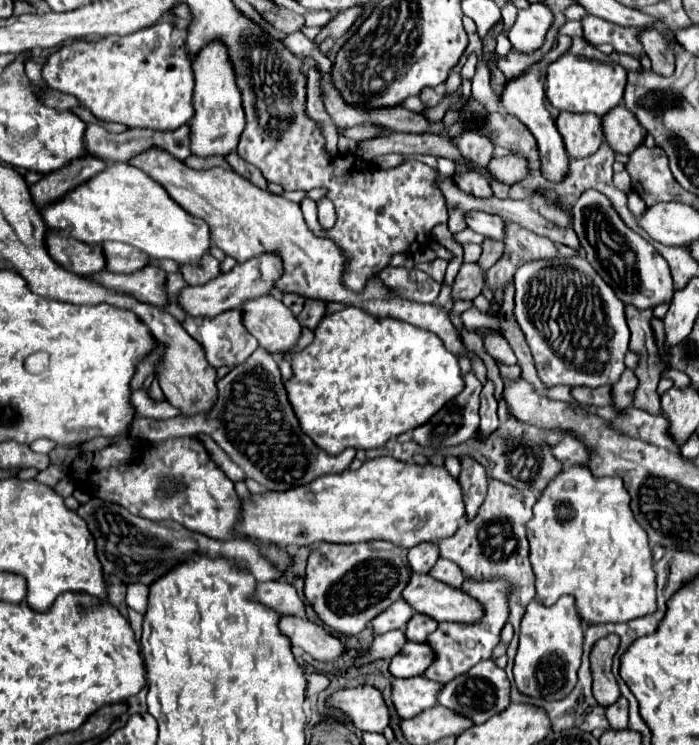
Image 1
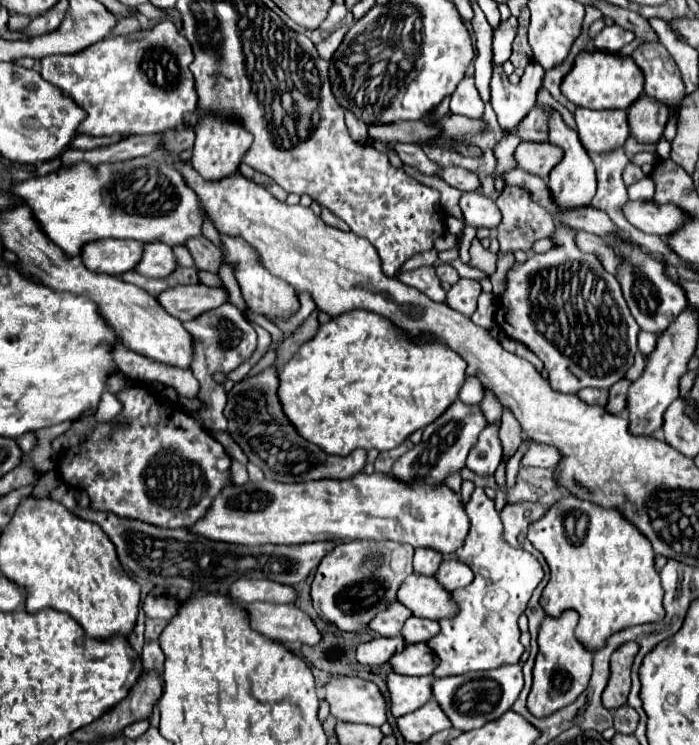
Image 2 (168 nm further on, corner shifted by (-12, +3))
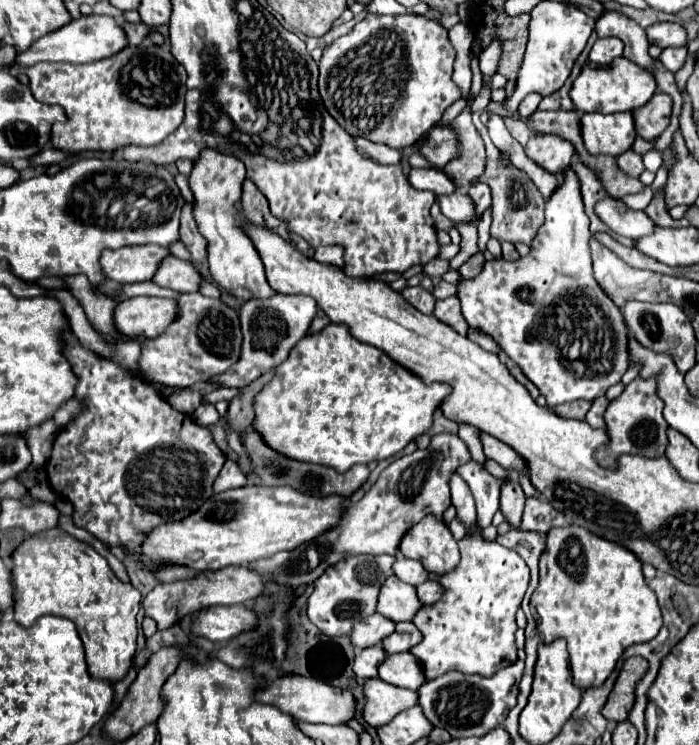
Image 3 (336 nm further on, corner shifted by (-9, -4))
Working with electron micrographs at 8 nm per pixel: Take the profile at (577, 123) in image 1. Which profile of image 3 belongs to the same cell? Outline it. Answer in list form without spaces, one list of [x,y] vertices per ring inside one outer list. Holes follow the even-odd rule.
[[[633,112],[621,114],[583,114],[581,134],[591,154],[611,154],[613,158],[627,152],[635,142]]]

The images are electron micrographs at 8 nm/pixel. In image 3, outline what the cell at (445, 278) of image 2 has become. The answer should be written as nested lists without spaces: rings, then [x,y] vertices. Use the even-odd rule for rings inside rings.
[[[439,282],[433,290],[435,300],[443,300],[443,298],[449,298],[449,296],[455,296],[455,294],[457,294],[457,286],[449,284],[449,282]]]

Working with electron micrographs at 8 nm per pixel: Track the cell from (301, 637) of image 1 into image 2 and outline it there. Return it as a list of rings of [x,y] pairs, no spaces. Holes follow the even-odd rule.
[[[246,603],[244,605],[252,615],[252,627],[276,641],[290,643],[300,641],[304,645],[318,645],[322,633],[296,605],[274,605],[274,603]]]

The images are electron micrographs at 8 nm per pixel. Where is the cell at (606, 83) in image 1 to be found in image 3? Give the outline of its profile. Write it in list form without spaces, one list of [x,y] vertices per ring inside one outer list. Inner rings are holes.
[[[621,56],[611,66],[597,66],[587,62],[579,78],[573,82],[573,88],[569,94],[571,94],[571,100],[575,102],[575,108],[581,112],[595,112],[595,110],[627,112],[627,110],[637,110],[645,106],[655,94],[655,90],[657,90],[655,76],[647,68],[641,68],[639,64],[633,64],[631,60],[625,60]]]

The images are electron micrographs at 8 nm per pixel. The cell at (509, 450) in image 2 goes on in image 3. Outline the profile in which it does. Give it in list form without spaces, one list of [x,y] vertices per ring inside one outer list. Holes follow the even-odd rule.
[[[509,478],[509,484],[501,484],[501,512],[509,526],[519,528],[525,508],[525,494],[517,478]]]

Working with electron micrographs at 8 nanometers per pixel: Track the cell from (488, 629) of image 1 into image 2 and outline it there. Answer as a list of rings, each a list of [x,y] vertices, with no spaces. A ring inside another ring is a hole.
[[[482,487],[474,489],[466,503],[466,513],[470,517],[470,533],[456,553],[458,559],[474,571],[474,581],[464,589],[452,591],[460,613],[454,619],[440,619],[440,633],[428,641],[440,659],[434,677],[452,677],[478,669],[494,669],[502,663],[518,663],[524,651],[518,641],[518,617],[524,613],[534,589],[544,577],[544,569],[532,553],[514,549],[502,541],[500,513],[494,507],[494,499],[490,499]]]

